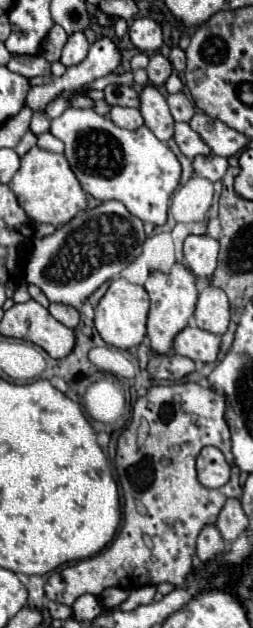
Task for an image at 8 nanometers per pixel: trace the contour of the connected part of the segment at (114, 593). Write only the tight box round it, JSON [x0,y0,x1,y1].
[100,588,128,608]

